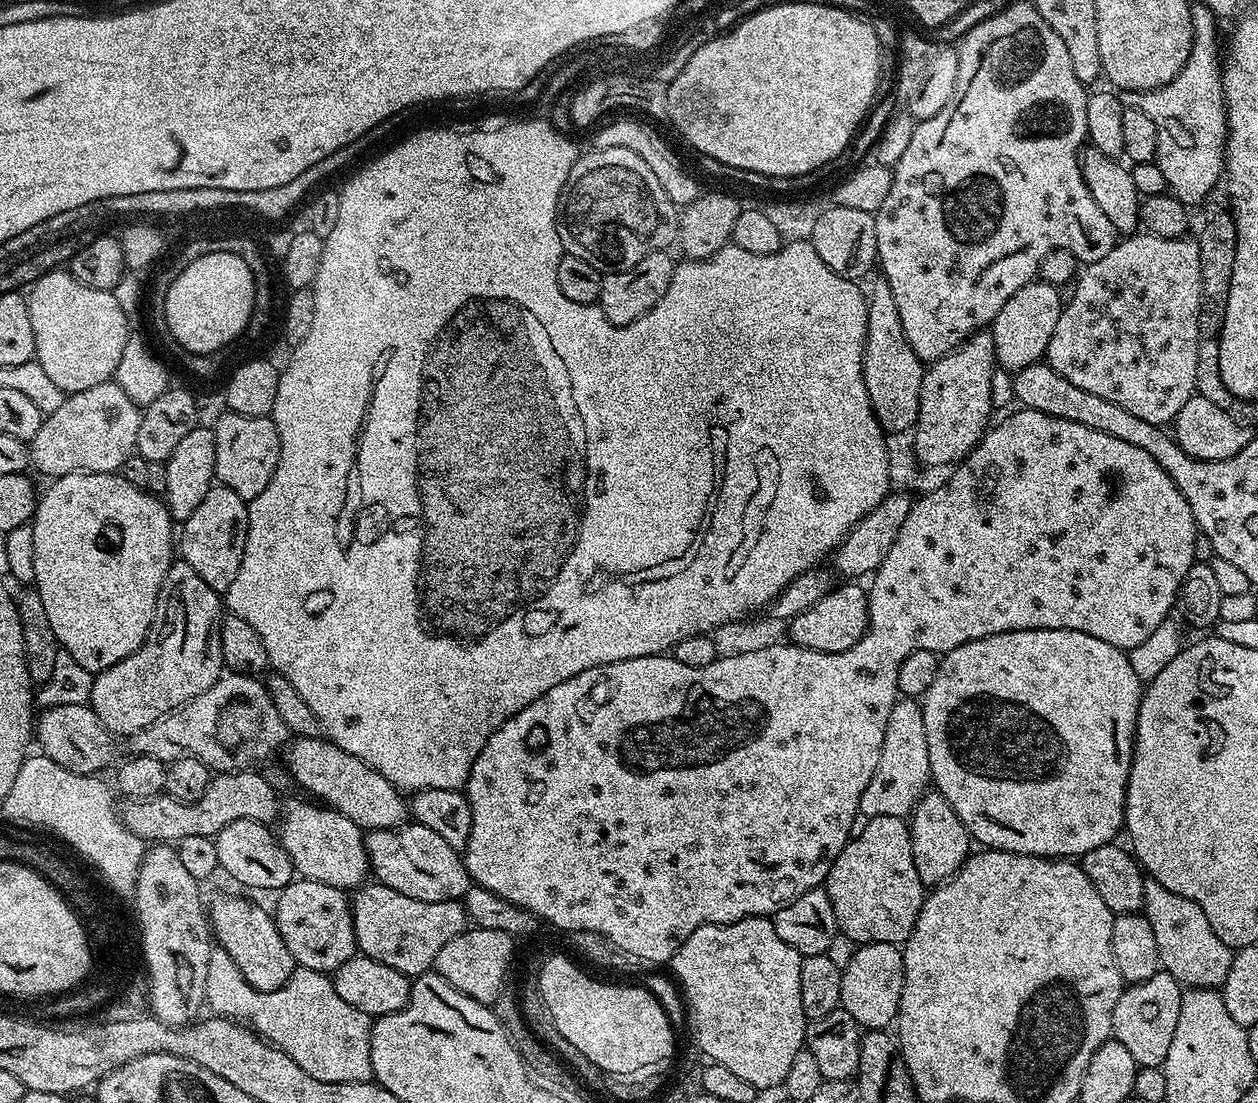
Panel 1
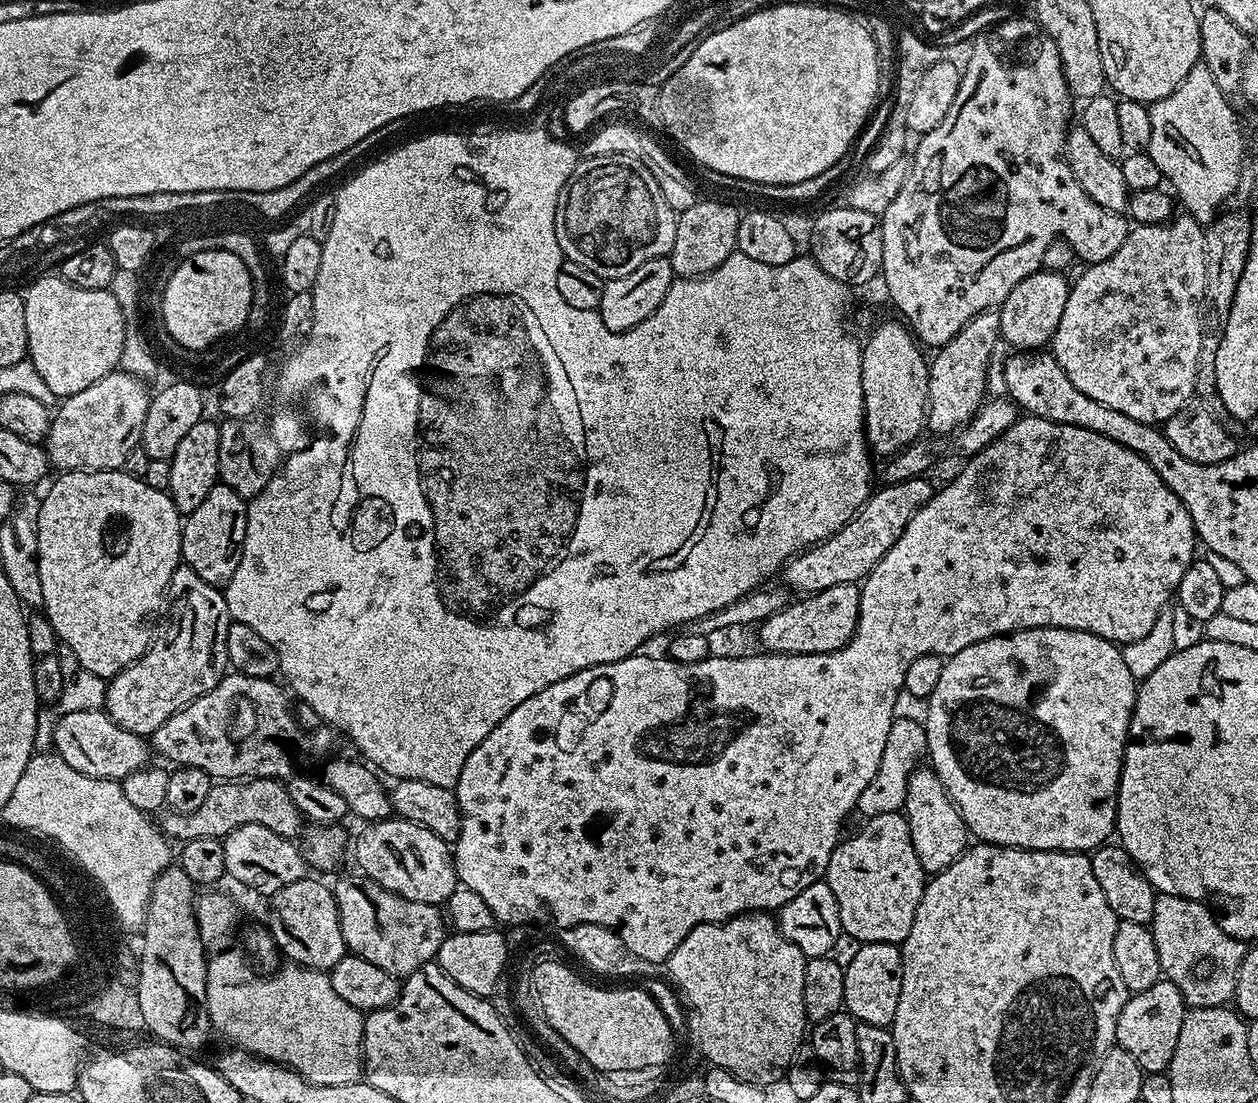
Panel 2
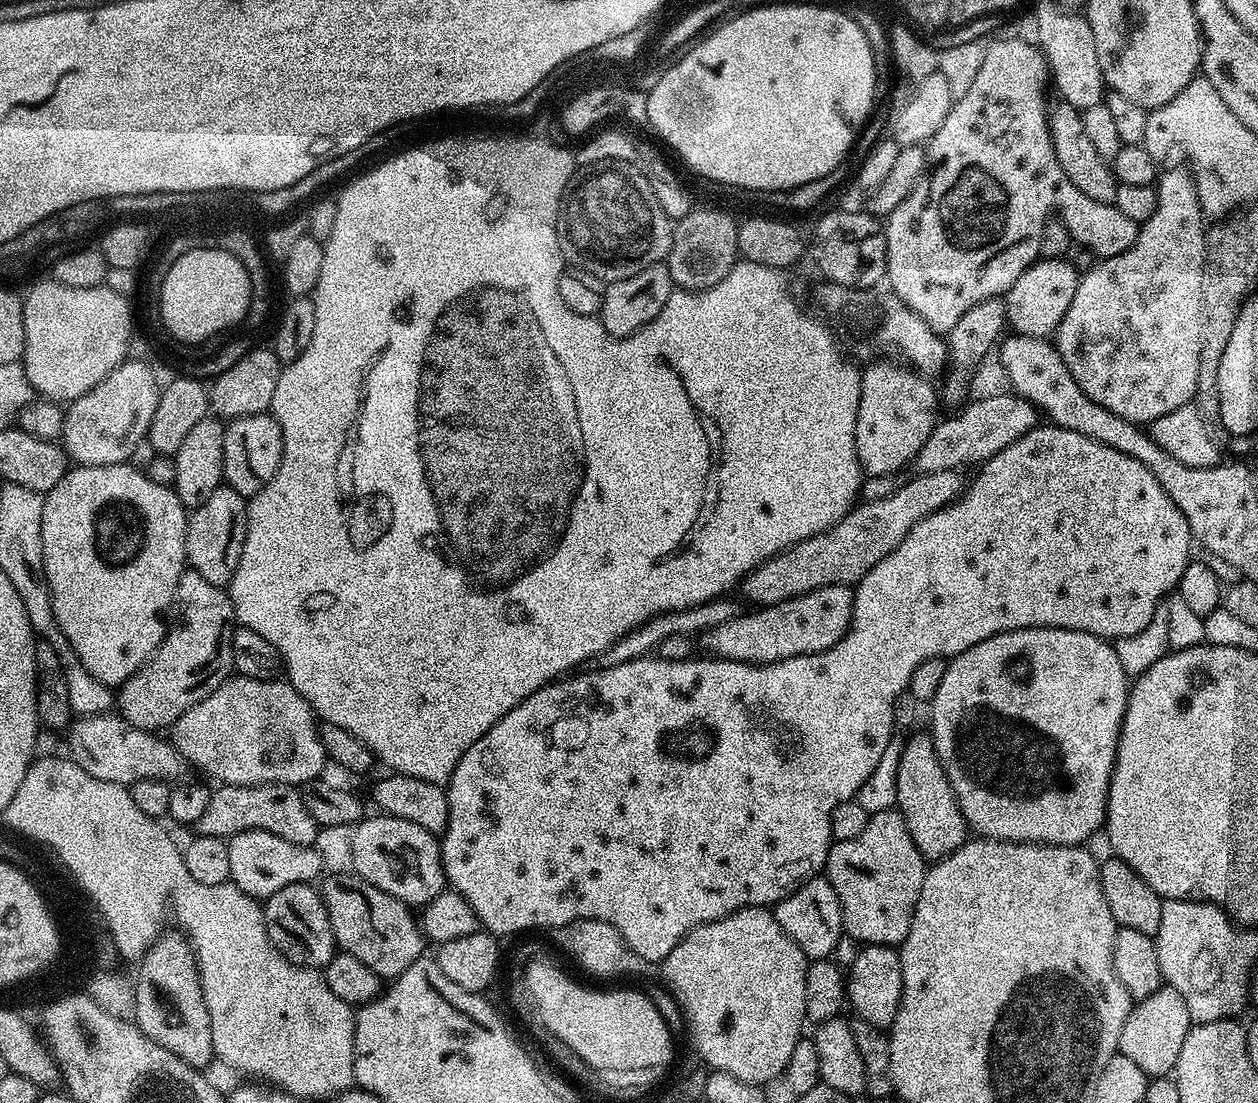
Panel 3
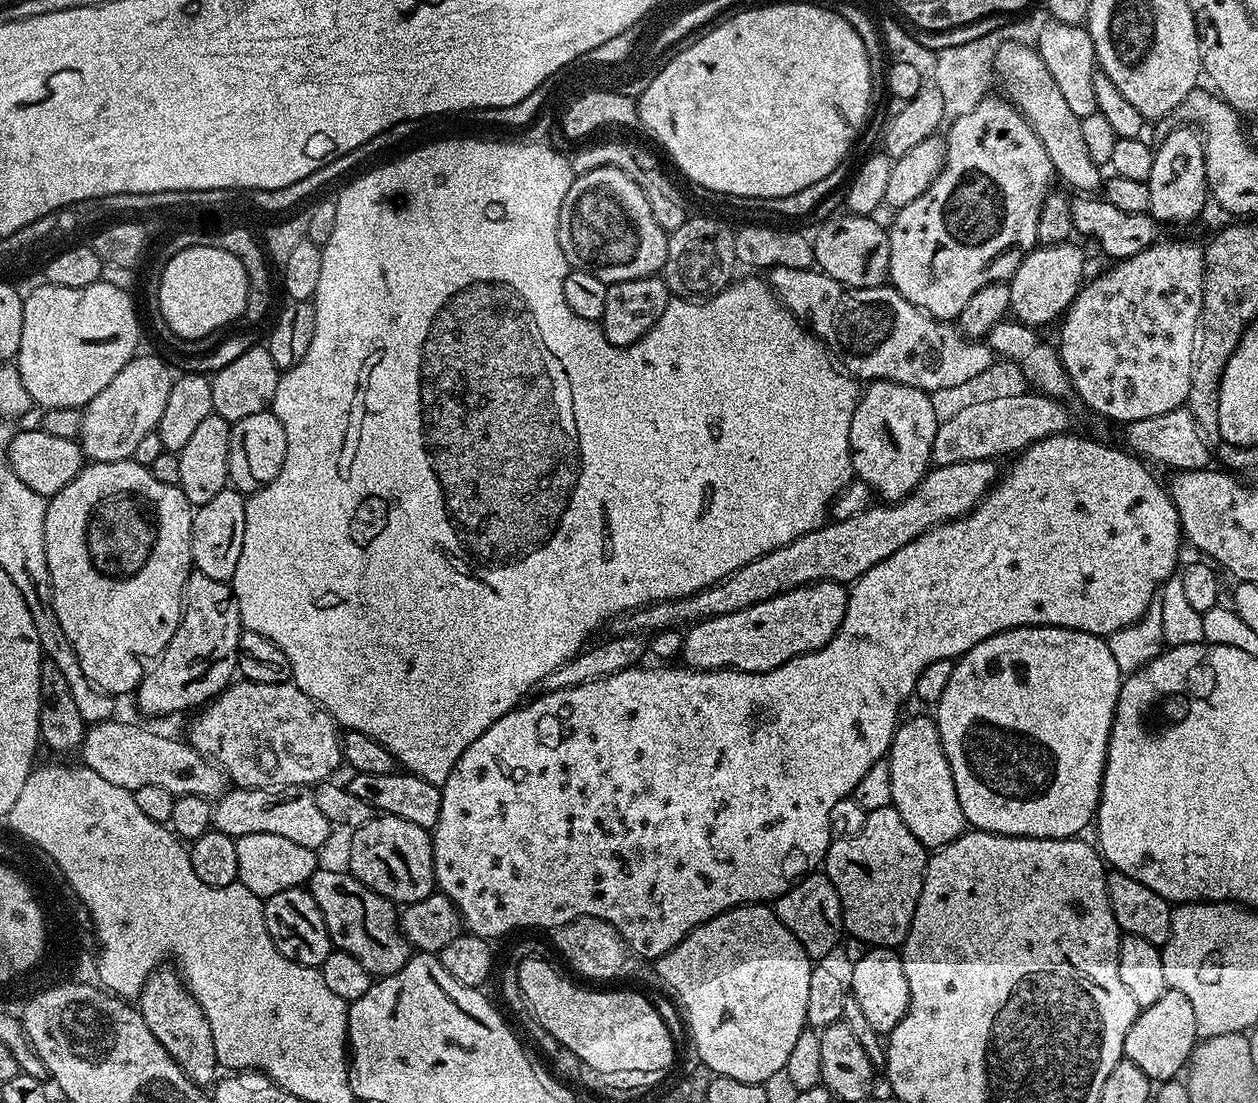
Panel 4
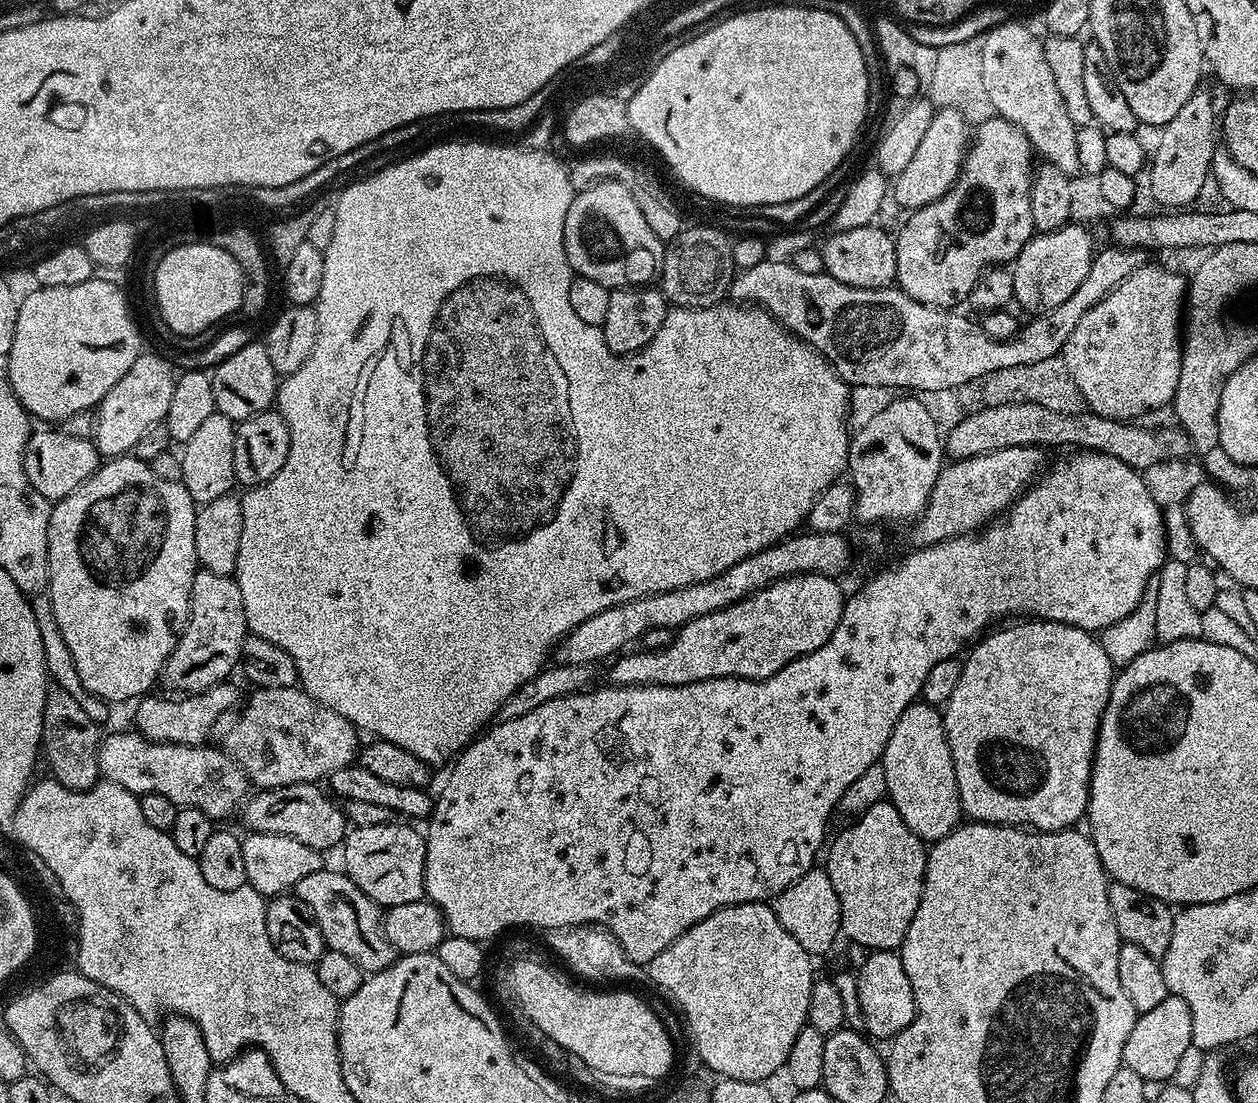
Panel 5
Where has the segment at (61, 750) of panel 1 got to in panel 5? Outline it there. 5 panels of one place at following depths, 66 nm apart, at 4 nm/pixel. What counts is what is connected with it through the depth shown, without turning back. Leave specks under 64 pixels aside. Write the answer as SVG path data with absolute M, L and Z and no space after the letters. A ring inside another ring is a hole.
M135 730L116 732L113 736L105 735L98 749L98 766L105 781L117 783L137 798L146 794L163 794L182 808L202 810L212 821L220 822L223 816L243 805L250 792L250 781L245 772L228 757L228 753L219 747L208 748L198 744L163 744L157 740L148 740Z

